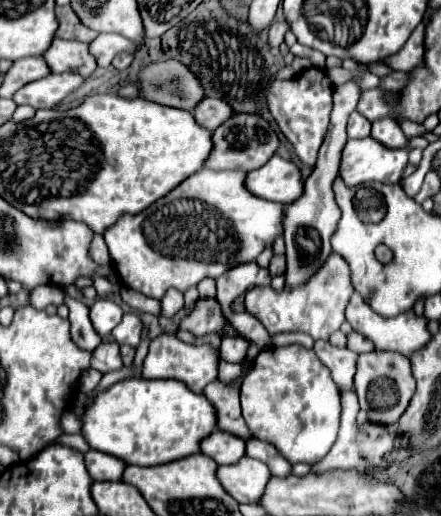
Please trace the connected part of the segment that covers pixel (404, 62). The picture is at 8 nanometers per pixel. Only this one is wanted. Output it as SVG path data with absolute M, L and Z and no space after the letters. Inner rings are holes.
M420 24L420 26L410 34L408 42L404 44L404 48L402 48L398 54L388 56L388 58L384 58L382 62L384 62L388 68L392 68L392 70L404 70L404 72L408 72L410 68L422 64L422 54L424 54L422 42L424 42L424 24Z

